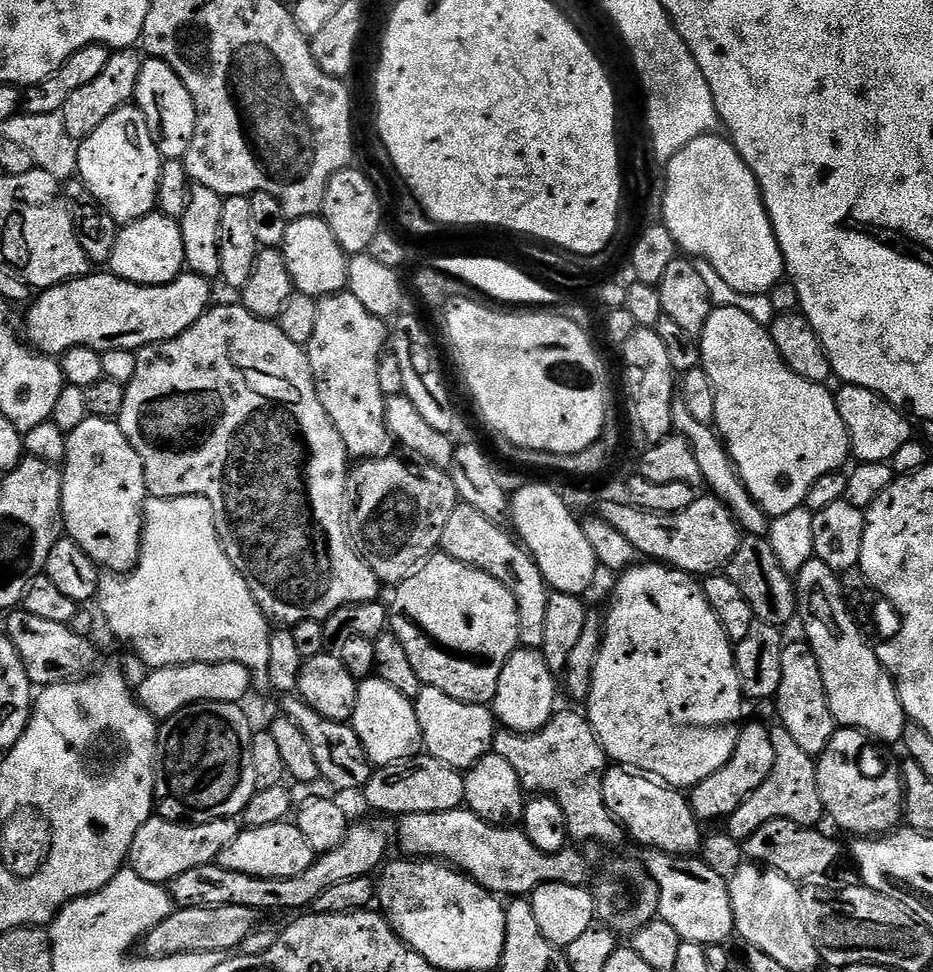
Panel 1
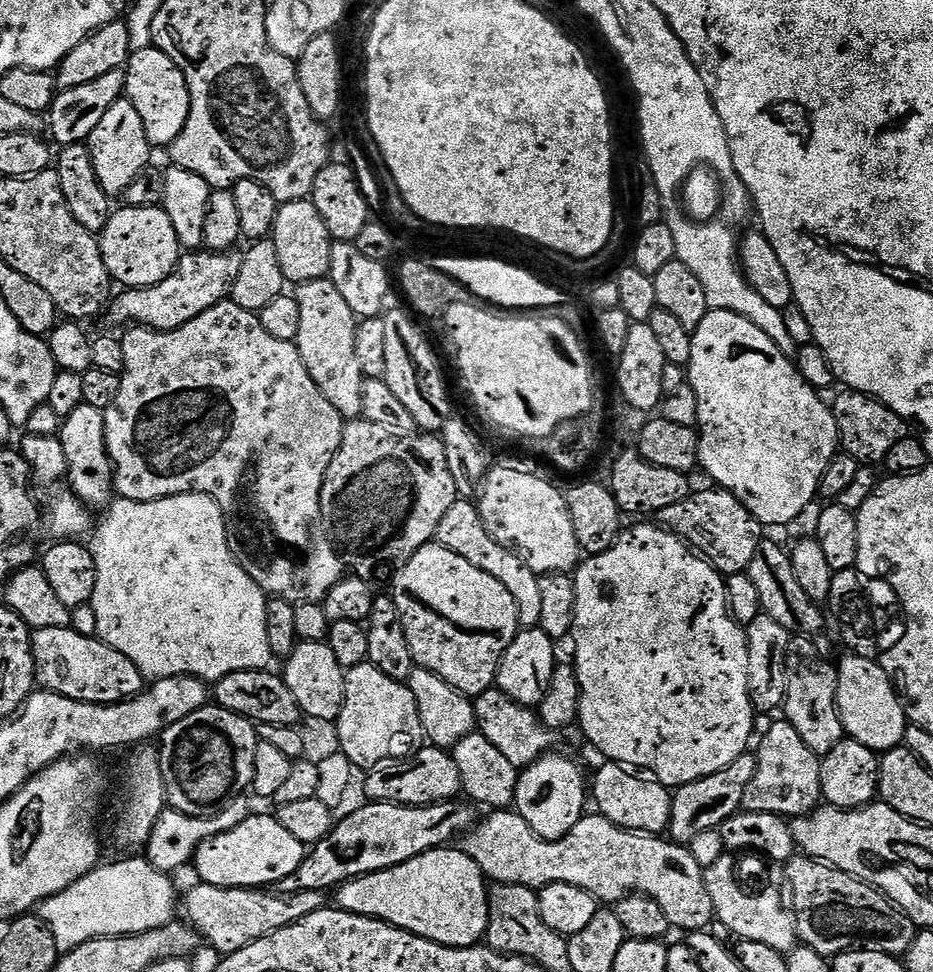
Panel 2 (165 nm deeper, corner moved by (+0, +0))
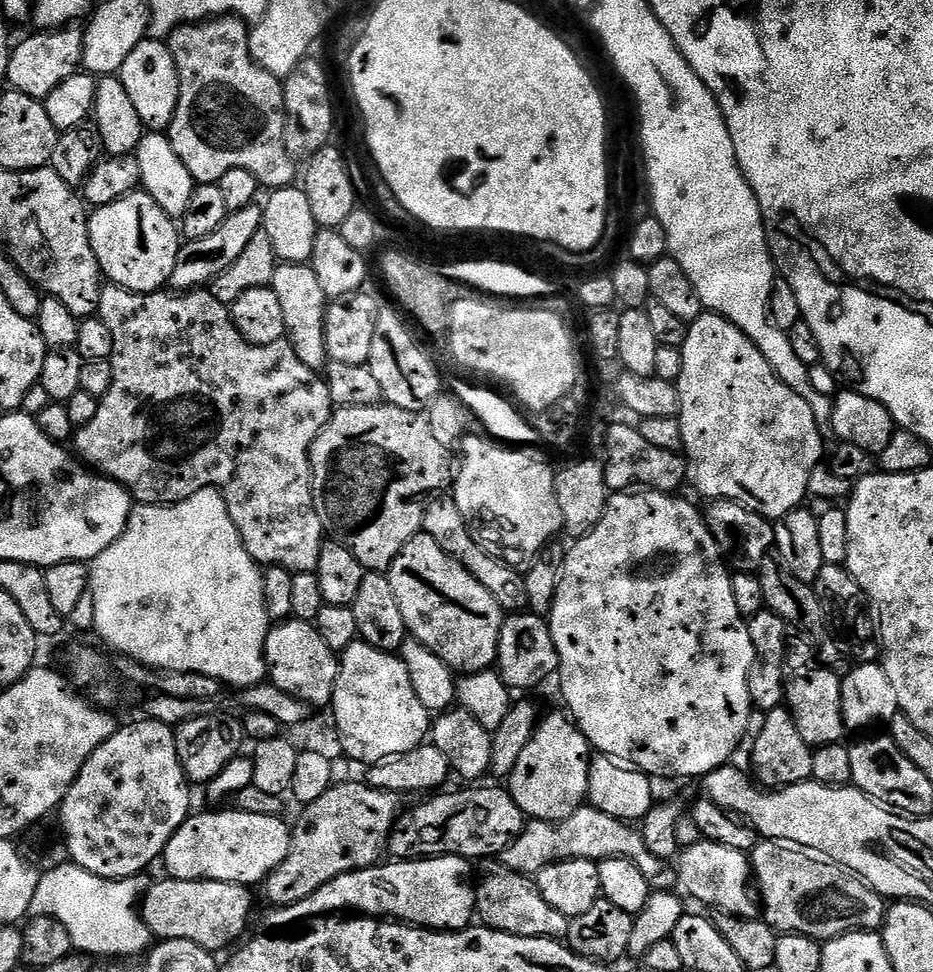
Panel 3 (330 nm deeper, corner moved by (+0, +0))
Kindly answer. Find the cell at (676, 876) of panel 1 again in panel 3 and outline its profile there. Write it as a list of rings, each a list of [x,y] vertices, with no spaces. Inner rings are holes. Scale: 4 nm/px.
[[[591,806],[579,808],[570,818],[565,820],[533,820],[524,825],[522,834],[506,846],[502,854],[502,862],[510,870],[520,872],[524,876],[535,877],[546,866],[555,864],[558,860],[594,860],[621,856],[638,866],[642,874],[646,874],[649,884],[656,890],[668,890],[677,883],[678,876],[666,866],[665,861],[655,856],[646,846],[644,833],[631,823],[610,818],[610,814],[602,814],[602,810]]]

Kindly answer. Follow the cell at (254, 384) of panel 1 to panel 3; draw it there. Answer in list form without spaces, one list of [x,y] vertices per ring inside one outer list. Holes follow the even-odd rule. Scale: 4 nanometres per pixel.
[[[105,283],[100,290],[100,311],[98,319],[110,326],[114,338],[112,347],[112,385],[105,396],[99,397],[98,414],[90,422],[79,425],[74,432],[74,452],[89,469],[99,475],[116,480],[123,486],[133,501],[140,504],[176,504],[186,494],[203,488],[215,488],[224,497],[230,510],[230,518],[242,538],[249,554],[261,566],[279,566],[289,570],[311,572],[316,566],[318,540],[312,536],[303,536],[300,532],[284,533],[284,504],[312,503],[312,443],[314,438],[326,426],[332,416],[334,405],[330,398],[327,379],[317,369],[306,366],[298,354],[294,354],[287,339],[266,346],[246,342],[240,331],[234,326],[229,305],[218,302],[211,290],[193,290],[177,294],[172,290],[158,292],[131,292],[119,284]]]

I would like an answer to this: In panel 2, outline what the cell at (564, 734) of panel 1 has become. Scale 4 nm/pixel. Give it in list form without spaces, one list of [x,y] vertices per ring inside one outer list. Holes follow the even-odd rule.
[[[498,687],[488,688],[481,696],[475,697],[474,714],[476,731],[486,737],[510,761],[510,766],[518,770],[530,767],[539,756],[547,756],[553,751],[553,729],[544,725],[529,705],[514,702]]]

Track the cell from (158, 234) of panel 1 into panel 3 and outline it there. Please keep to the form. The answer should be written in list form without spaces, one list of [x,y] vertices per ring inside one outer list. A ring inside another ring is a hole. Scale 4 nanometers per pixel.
[[[137,190],[118,202],[110,202],[110,206],[95,209],[89,215],[88,229],[94,254],[100,263],[100,271],[111,283],[129,288],[131,292],[158,292],[171,281],[182,247],[182,236],[178,231],[177,221],[164,213],[158,202],[154,202],[154,198],[150,198],[147,192]]]

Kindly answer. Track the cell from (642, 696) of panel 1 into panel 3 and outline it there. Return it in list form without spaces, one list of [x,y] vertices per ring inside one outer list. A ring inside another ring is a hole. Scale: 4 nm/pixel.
[[[629,490],[626,492],[617,492],[609,499],[608,509],[602,514],[600,521],[596,523],[588,532],[583,533],[579,537],[580,540],[568,552],[568,557],[565,558],[564,564],[559,565],[558,571],[560,581],[556,587],[556,593],[552,599],[552,610],[548,613],[546,619],[548,628],[552,632],[554,638],[554,646],[558,650],[558,658],[560,659],[560,667],[558,669],[558,677],[560,676],[560,692],[564,695],[564,700],[568,703],[567,711],[570,713],[571,719],[574,721],[580,733],[587,738],[589,745],[597,753],[612,757],[616,762],[627,762],[631,767],[647,772],[653,778],[659,776],[697,776],[703,778],[709,776],[716,768],[723,768],[729,763],[728,760],[736,752],[736,747],[740,744],[740,739],[744,736],[744,731],[748,728],[748,719],[754,713],[754,705],[750,698],[750,686],[748,685],[748,675],[752,669],[752,664],[756,660],[756,651],[754,650],[754,642],[750,642],[750,630],[748,629],[748,620],[738,610],[738,605],[734,603],[734,590],[732,589],[732,577],[730,569],[716,544],[716,539],[710,534],[708,529],[708,521],[688,500],[683,500],[683,495],[669,494],[666,492],[653,492],[651,490]]]

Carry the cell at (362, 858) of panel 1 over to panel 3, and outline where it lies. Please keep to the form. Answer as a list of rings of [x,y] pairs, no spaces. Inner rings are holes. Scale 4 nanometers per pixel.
[[[464,786],[461,792],[441,791],[439,794],[429,795],[421,804],[416,804],[412,809],[401,811],[392,826],[392,834],[388,838],[387,851],[393,852],[396,860],[415,860],[430,856],[462,856],[469,862],[483,861],[485,858],[499,857],[522,834],[526,817],[524,812],[514,802],[514,798],[508,793],[507,787],[500,788],[476,788],[480,786]]]

